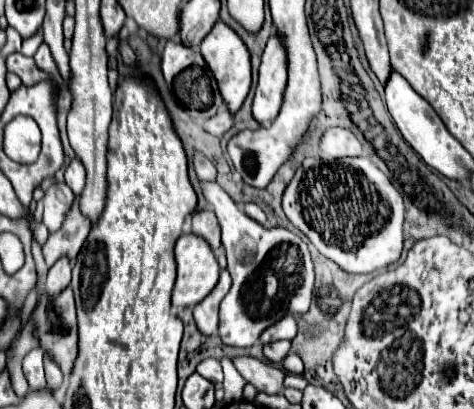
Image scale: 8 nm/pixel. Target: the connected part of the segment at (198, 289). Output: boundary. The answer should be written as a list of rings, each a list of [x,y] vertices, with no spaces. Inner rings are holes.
[[[183,234],[177,240],[175,258],[177,258],[177,282],[173,288],[173,310],[179,312],[185,306],[195,306],[215,288],[215,284],[219,282],[219,264],[207,240],[197,234]]]

